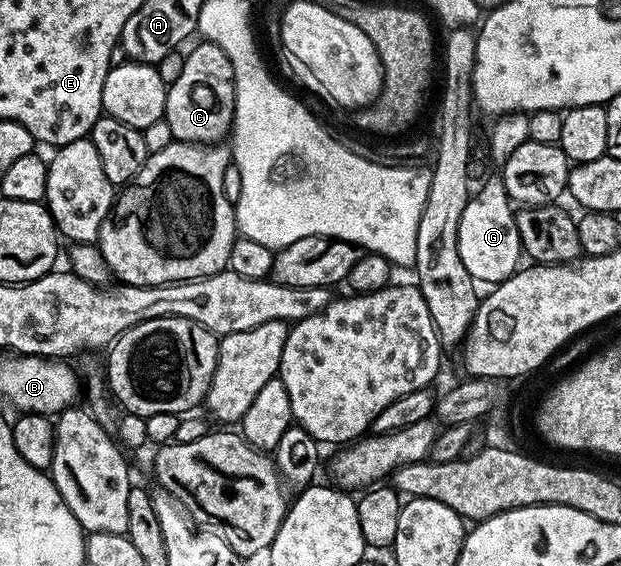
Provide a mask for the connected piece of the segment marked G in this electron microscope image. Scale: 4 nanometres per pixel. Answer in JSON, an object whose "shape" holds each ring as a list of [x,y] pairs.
{"shape":[[[493,172],[485,184],[470,197],[459,222],[459,258],[476,283],[496,286],[512,276],[523,260],[514,205],[500,173]]]}

